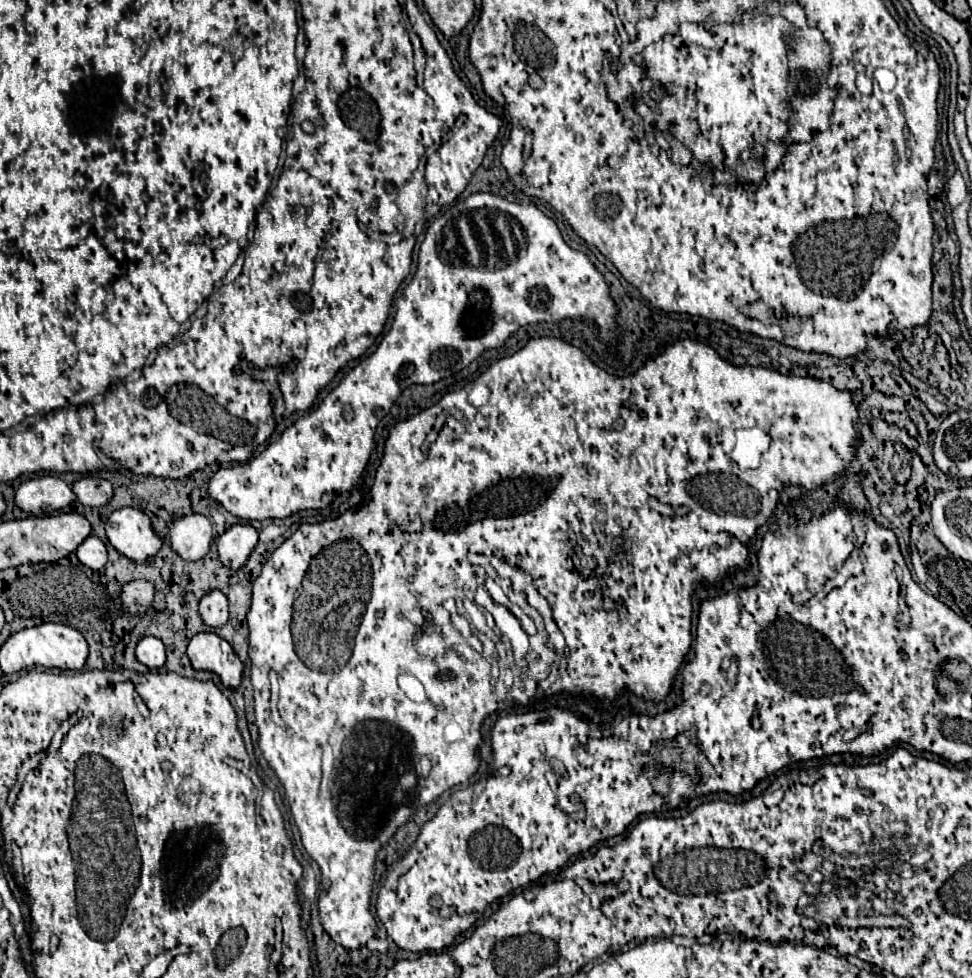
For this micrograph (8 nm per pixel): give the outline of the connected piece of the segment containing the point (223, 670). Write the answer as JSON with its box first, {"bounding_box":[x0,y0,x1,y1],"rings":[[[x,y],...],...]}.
{"bounding_box":[187,632,243,690],"rings":[[[203,632],[193,636],[187,646],[187,656],[195,670],[207,670],[219,676],[225,688],[235,690],[239,686],[243,674],[243,662],[233,652],[229,642],[225,642],[217,634]]]}

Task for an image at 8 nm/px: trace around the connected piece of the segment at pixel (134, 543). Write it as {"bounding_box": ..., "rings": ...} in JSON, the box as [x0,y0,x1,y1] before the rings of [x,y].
{"bounding_box":[105,508,161,562],"rings":[[[137,508],[115,510],[105,522],[105,530],[109,544],[135,562],[151,560],[161,548],[151,520]]]}

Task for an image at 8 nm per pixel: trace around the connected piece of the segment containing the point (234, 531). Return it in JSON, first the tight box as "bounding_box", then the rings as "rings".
{"bounding_box":[217,524,257,570],"rings":[[[233,524],[229,530],[225,530],[217,540],[219,560],[223,562],[223,566],[231,570],[245,566],[249,554],[257,544],[257,536],[257,530],[249,524]]]}

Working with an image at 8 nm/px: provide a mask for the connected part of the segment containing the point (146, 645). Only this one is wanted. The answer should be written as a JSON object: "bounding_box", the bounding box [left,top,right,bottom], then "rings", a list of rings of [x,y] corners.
{"bounding_box":[137,638,165,670],"rings":[[[143,638],[137,644],[137,660],[145,664],[149,670],[159,670],[165,664],[165,644],[159,638]]]}

